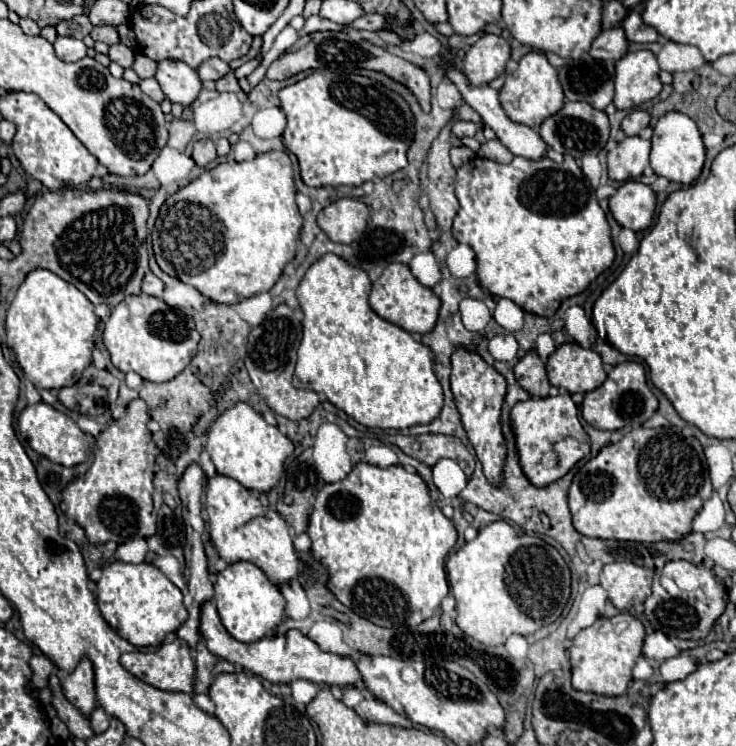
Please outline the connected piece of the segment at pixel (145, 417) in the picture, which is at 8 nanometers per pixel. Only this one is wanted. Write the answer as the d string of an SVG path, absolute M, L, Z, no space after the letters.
M143 400L129 402L127 414L113 420L111 426L99 434L91 468L62 492L62 511L85 530L93 544L109 540L123 544L156 533L157 516L153 515L152 494L153 478L158 471L155 461L161 450L153 442L152 432L147 430L150 419L149 408Z

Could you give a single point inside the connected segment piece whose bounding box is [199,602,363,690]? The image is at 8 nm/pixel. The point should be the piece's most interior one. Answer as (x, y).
(280, 658)

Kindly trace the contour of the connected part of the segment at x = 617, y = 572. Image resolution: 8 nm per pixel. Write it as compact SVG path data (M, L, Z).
M613 562L603 566L601 586L607 590L609 602L617 610L629 610L633 604L645 602L651 594L651 578L643 566L633 562Z

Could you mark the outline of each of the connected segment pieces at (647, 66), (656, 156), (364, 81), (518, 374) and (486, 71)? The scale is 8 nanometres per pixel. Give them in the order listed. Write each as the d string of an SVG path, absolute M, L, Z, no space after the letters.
M651 50L625 54L615 64L615 98L617 110L631 110L661 92L659 66Z
M667 112L661 116L653 128L653 138L651 138L651 168L655 170L657 176L663 176L671 182L679 184L693 184L703 168L705 162L705 146L699 134L697 124L681 112Z
M313 72L305 80L279 92L281 108L287 116L283 144L299 160L301 178L307 186L361 186L373 178L385 178L407 166L407 150L415 136L415 118L403 96L395 94L381 82L365 76L343 80L337 74Z
M529 350L515 366L515 378L517 382L523 386L523 390L527 390L531 396L549 396L549 378L547 378L547 370L545 364L541 362L541 358L537 356L535 350Z
M483 34L467 52L463 60L463 74L473 86L483 86L505 72L511 48L505 38Z

